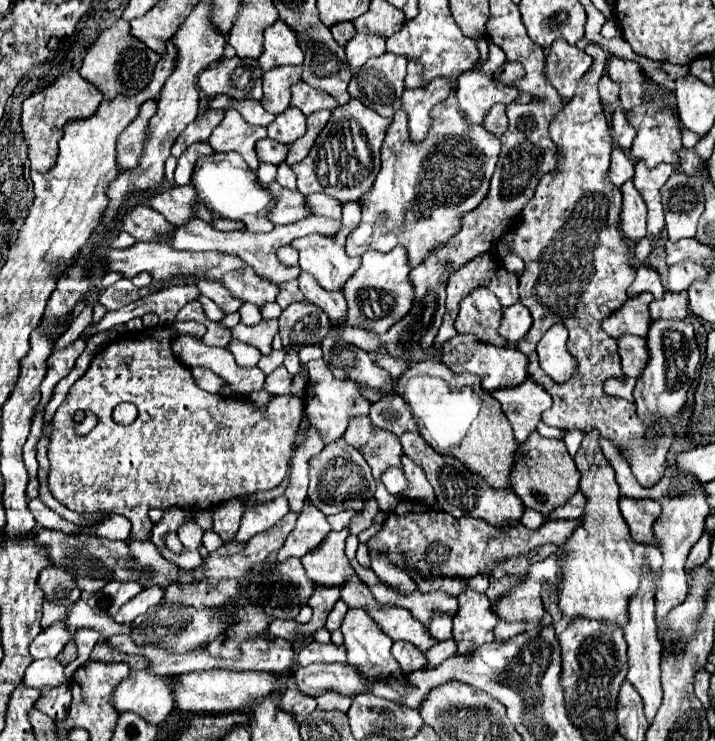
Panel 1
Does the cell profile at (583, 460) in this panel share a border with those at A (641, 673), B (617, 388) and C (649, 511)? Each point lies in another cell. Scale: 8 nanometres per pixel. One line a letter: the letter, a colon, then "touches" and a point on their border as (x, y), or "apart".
A: touches (637, 590)
B: apart
C: touches (629, 528)

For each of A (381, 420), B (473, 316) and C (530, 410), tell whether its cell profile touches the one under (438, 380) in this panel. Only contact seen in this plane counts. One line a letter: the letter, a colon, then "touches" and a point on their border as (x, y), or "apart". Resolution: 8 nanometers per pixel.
A: touches (410, 413)
B: apart
C: touches (505, 417)

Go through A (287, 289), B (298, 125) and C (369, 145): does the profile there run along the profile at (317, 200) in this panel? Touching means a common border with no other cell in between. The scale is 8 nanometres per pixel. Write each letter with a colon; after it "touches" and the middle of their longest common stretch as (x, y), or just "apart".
A: apart
B: apart
C: touches (325, 193)

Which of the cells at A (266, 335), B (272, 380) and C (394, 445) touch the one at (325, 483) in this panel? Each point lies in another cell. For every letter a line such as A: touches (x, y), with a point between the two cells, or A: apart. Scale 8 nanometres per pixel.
A: apart
B: apart
C: touches (361, 455)

